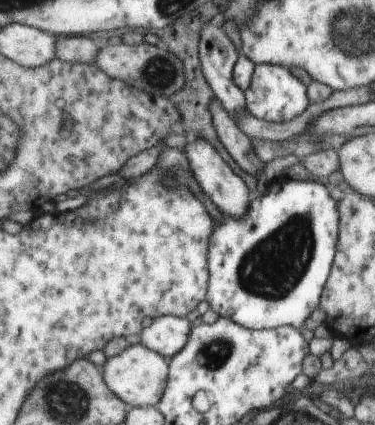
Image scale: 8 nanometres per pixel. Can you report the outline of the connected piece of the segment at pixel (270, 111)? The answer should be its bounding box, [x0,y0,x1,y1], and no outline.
[233,54,307,123]

